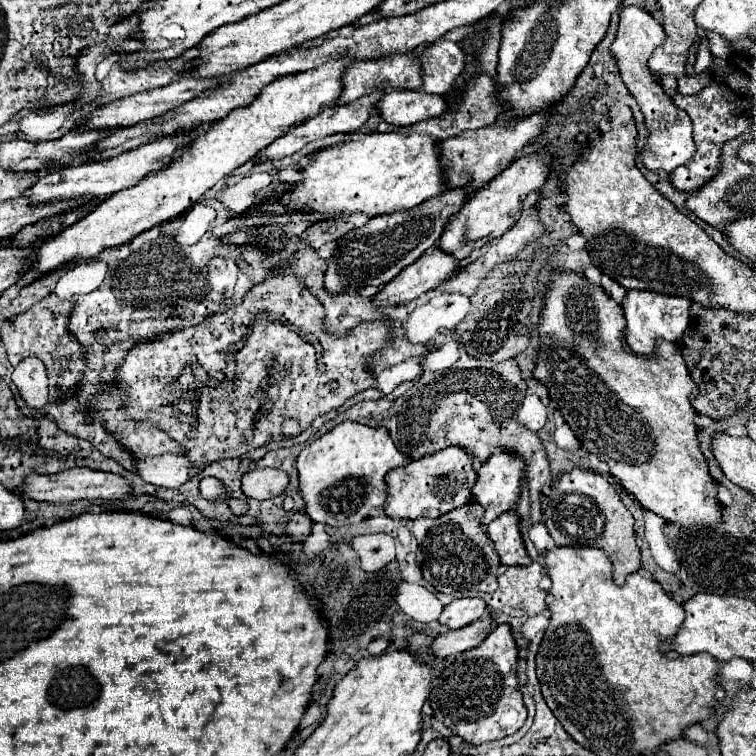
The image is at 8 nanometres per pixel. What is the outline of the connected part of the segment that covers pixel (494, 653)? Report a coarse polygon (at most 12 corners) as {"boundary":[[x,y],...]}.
{"boundary":[[501,624],[449,658],[427,698],[473,746],[527,718],[519,650]]}

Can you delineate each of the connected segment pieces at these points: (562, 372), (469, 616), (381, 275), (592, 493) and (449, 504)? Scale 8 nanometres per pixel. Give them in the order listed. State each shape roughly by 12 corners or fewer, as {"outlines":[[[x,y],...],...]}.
{"outlines":[[[553,272],[533,378],[643,508],[717,524],[677,346]],[[459,598],[439,622],[459,630],[485,614],[481,598]],[[467,190],[349,230],[323,288],[381,286],[435,246]],[[599,472],[541,496],[557,546],[601,548],[615,584],[641,568],[633,516]],[[445,448],[387,474],[385,514],[439,518],[471,502],[471,456]]]}

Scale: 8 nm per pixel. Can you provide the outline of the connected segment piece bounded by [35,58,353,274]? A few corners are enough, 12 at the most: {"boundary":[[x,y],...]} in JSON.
{"boundary":[[353,60],[267,84],[179,160],[43,242],[35,270],[177,218],[335,104]]}

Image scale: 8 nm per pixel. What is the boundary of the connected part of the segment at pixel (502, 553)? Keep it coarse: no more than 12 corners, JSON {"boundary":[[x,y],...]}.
{"boundary":[[507,512],[487,526],[505,566],[529,566],[519,518]]}

